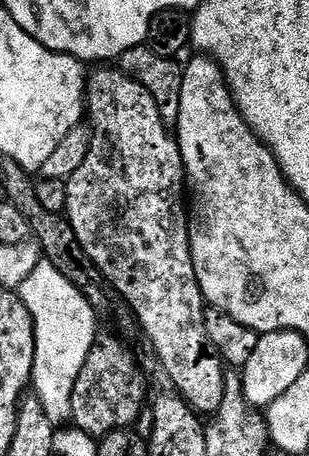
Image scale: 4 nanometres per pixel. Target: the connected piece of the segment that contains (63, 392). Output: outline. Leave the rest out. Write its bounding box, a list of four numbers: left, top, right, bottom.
[18,258,98,426]

